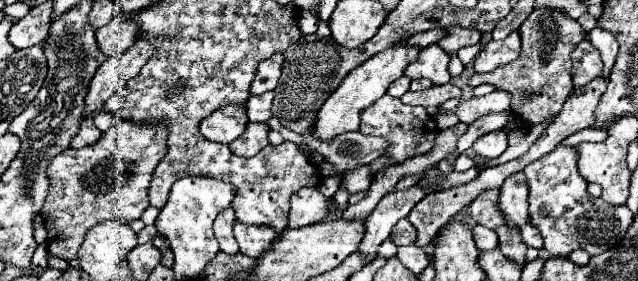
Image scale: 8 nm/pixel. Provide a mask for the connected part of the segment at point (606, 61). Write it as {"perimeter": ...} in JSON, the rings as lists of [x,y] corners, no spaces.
{"perimeter":[[[599,25],[589,31],[589,41],[591,41],[591,43],[599,49],[599,53],[601,53],[601,59],[603,59],[603,65],[605,65],[601,75],[607,79],[607,77],[609,77],[609,71],[611,71],[611,65],[613,65],[613,61],[615,61],[615,57],[617,57],[619,45],[617,45],[615,37],[613,37],[609,31],[601,29]]]}

